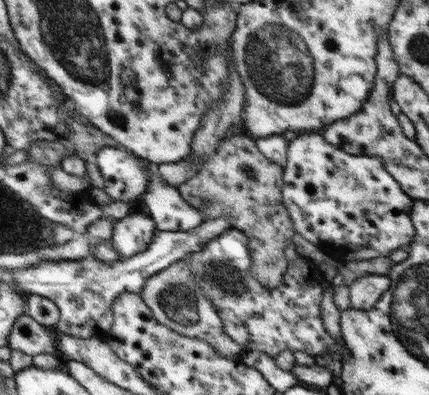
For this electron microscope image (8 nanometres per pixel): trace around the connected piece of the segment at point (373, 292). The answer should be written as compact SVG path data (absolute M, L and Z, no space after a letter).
M369 274L354 279L348 285L350 309L370 310L380 298L382 292L386 291L390 280L387 275Z

